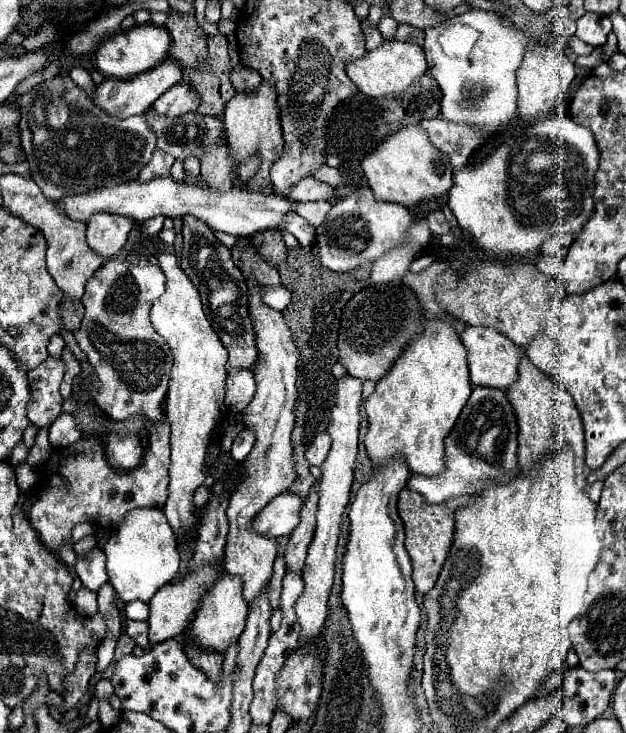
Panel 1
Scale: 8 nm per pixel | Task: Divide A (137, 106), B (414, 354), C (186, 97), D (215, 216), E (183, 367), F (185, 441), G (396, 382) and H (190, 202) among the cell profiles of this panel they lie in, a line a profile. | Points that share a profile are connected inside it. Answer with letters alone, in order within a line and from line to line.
A
B G
C
D H
E F

